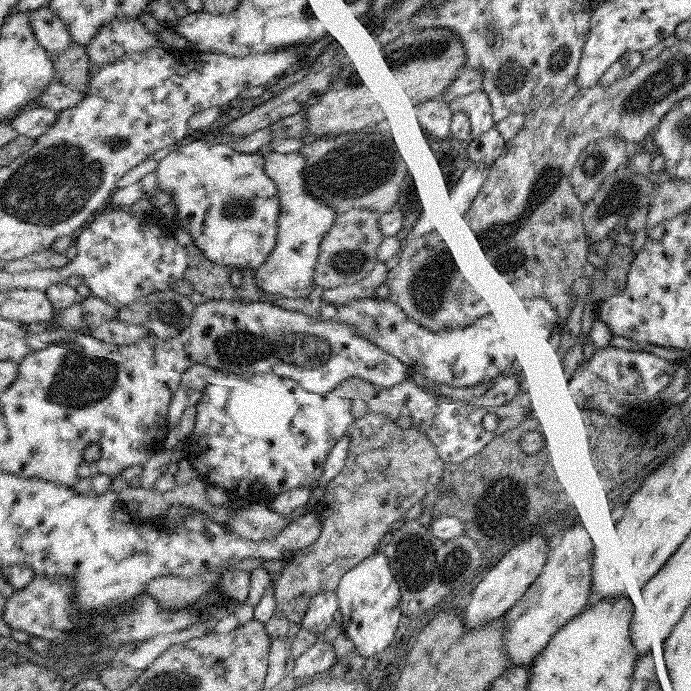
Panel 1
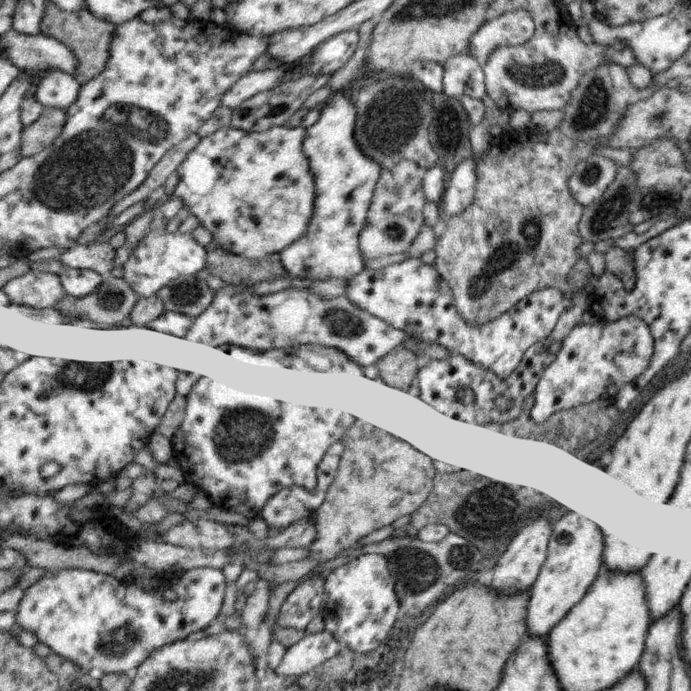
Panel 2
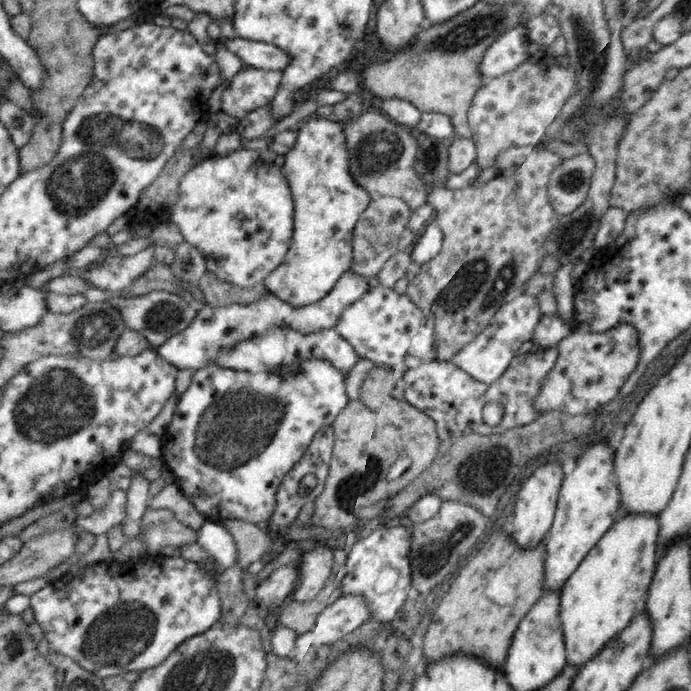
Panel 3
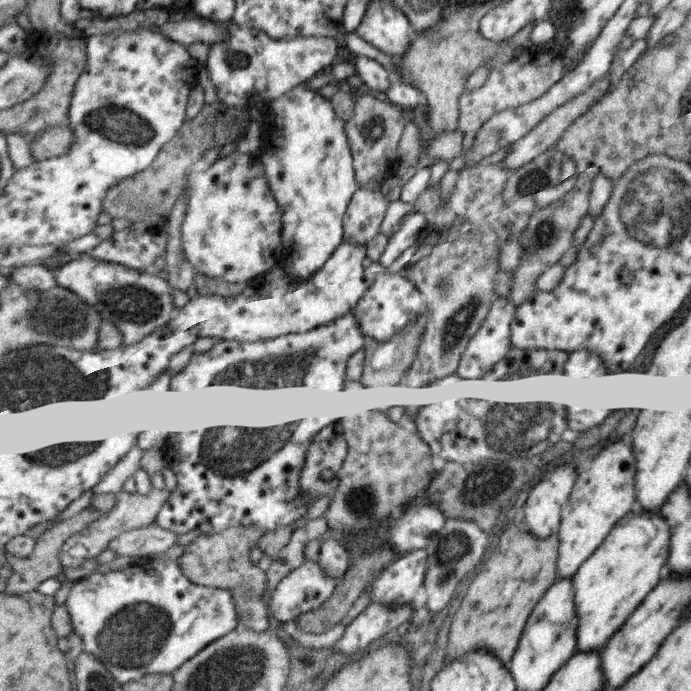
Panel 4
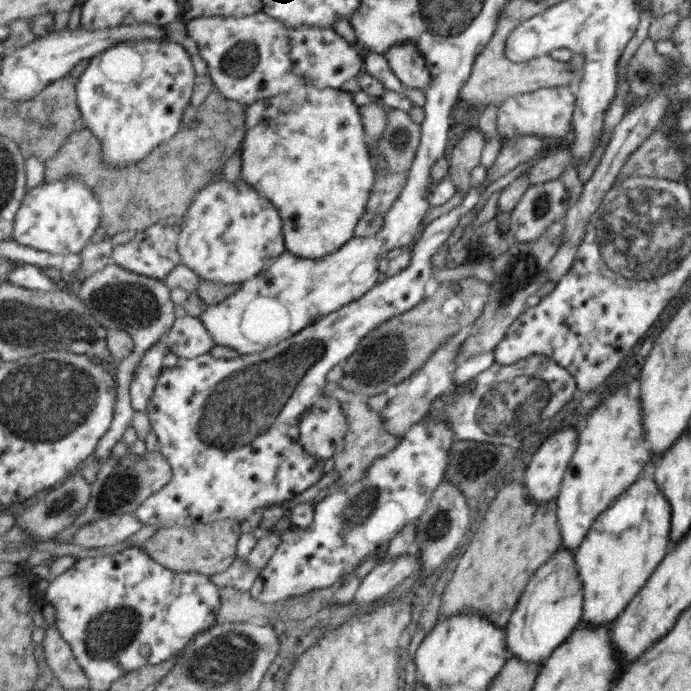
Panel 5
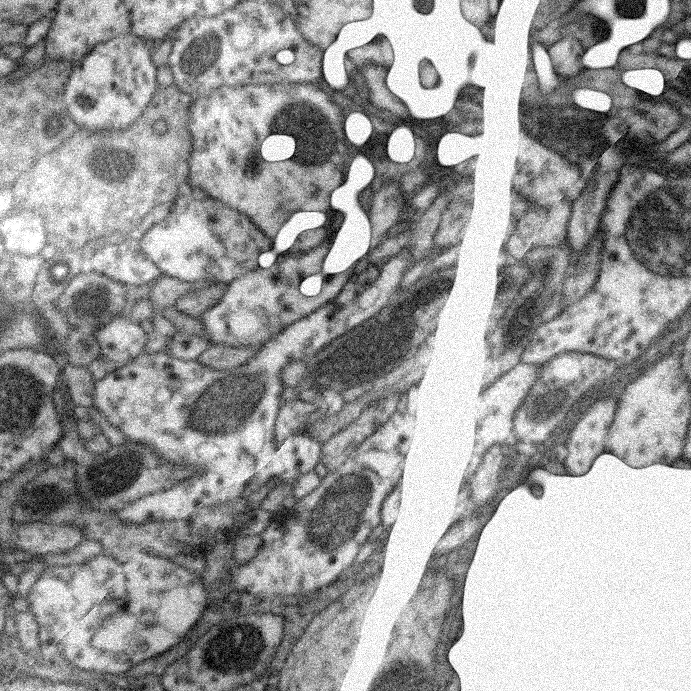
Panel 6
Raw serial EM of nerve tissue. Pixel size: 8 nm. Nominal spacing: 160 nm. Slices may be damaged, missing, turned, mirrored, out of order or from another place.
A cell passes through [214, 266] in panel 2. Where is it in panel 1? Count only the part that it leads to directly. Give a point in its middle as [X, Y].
[212, 281]

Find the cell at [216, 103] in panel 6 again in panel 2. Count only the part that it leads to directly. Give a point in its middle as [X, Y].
[330, 251]

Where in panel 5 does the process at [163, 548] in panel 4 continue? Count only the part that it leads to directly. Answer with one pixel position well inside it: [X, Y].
[99, 534]

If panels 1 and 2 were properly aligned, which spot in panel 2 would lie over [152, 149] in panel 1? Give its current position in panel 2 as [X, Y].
[184, 133]

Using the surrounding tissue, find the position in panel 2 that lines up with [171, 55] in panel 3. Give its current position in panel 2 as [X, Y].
[178, 50]

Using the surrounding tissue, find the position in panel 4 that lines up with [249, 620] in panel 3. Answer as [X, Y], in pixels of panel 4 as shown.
[270, 623]

